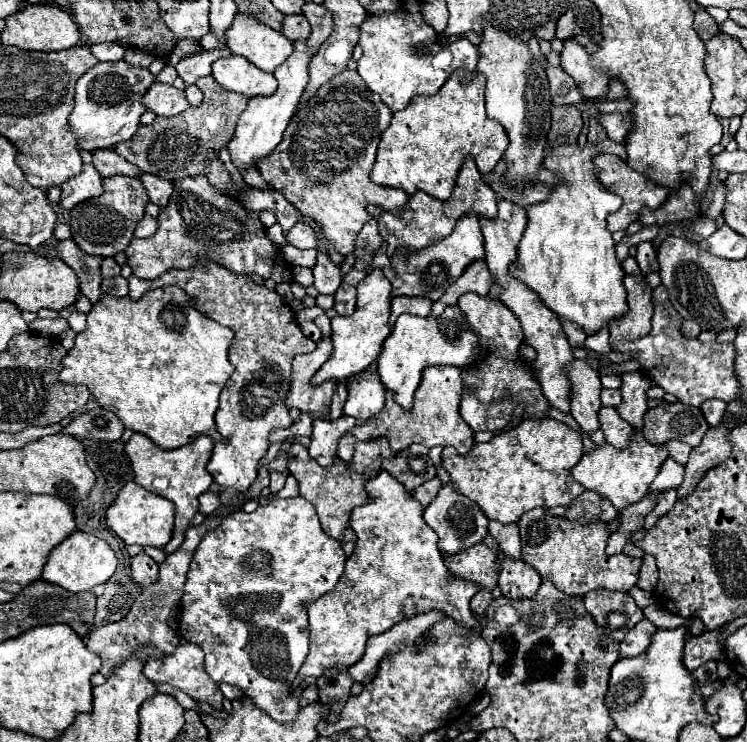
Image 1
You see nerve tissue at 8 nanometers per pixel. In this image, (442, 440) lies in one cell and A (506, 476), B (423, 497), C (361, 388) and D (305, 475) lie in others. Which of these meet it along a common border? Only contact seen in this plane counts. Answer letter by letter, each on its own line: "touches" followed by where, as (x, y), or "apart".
A: touches (457, 451)
B: apart
C: touches (377, 413)
D: touches (388, 443)

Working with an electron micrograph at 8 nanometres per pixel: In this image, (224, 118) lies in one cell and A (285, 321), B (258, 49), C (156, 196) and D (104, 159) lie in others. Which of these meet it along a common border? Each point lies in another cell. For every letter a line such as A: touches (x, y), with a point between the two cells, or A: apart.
A: apart
B: apart
C: touches (159, 176)
D: touches (127, 160)

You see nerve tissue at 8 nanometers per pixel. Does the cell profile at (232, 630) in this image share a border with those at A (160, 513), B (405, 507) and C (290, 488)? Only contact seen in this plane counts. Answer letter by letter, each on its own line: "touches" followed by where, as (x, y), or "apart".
A: apart
B: touches (308, 618)
C: touches (279, 497)

